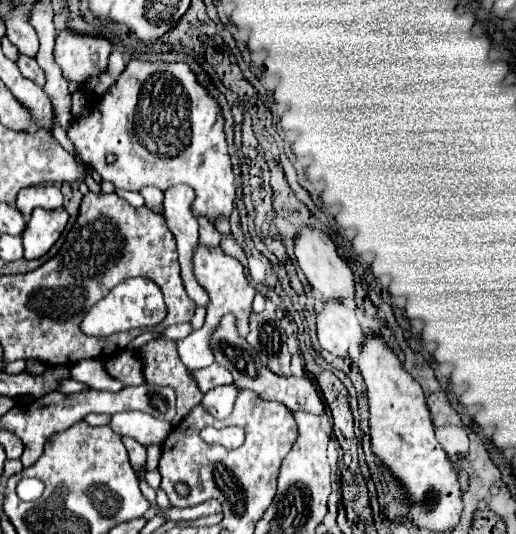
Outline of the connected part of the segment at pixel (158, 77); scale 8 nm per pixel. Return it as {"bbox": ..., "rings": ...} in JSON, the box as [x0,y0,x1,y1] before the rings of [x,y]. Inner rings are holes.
{"bbox":[68,62,236,224],"rings":[[[128,62],[126,70],[110,92],[100,100],[100,104],[86,116],[76,118],[68,138],[74,142],[78,156],[84,164],[94,168],[104,180],[112,182],[116,188],[142,190],[144,186],[156,186],[166,192],[170,186],[186,184],[196,192],[192,202],[194,218],[208,218],[216,224],[218,218],[228,218],[232,214],[232,204],[236,198],[232,162],[228,154],[226,136],[222,132],[222,110],[214,98],[198,84],[196,76],[186,64],[162,64],[162,62]],[[106,154],[116,156],[116,164],[106,162]]]}

